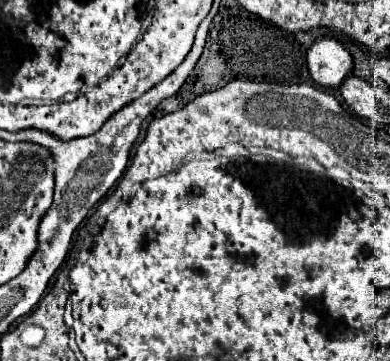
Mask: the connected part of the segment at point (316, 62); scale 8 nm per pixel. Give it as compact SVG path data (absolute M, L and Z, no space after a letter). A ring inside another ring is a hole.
M322 37L308 49L308 71L312 79L324 87L340 87L344 75L352 71L348 49L334 37Z

